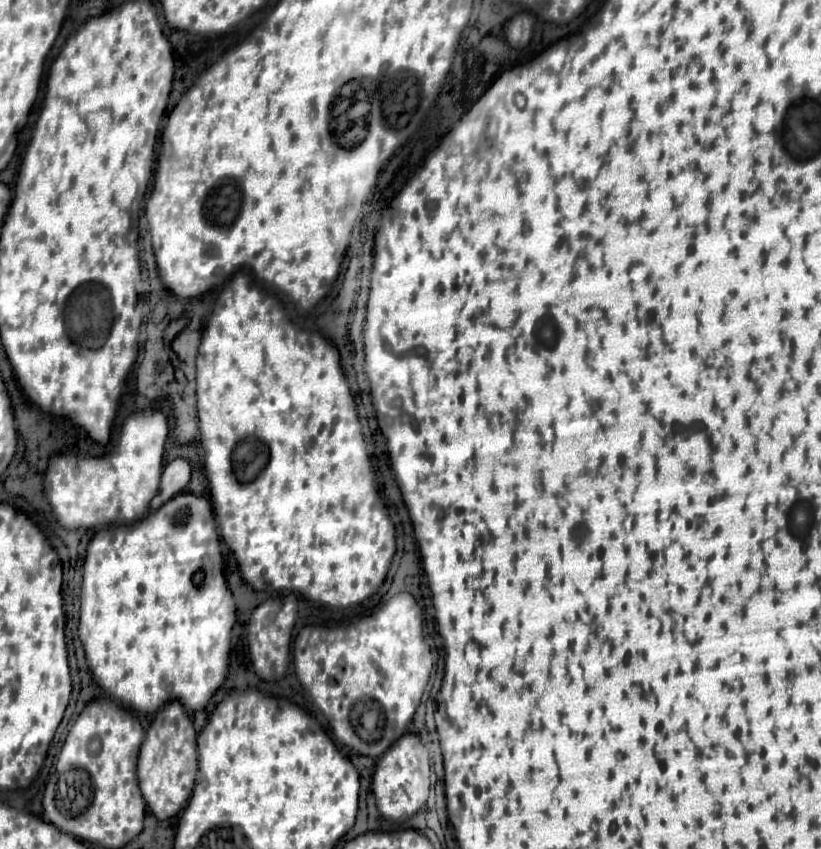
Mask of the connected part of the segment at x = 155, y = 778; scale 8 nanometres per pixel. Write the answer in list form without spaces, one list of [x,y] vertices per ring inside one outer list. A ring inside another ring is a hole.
[[[172,701],[164,705],[164,709],[158,711],[158,715],[154,717],[138,757],[138,783],[148,811],[160,821],[174,819],[190,799],[196,781],[196,771],[198,753],[192,719],[178,701]]]

